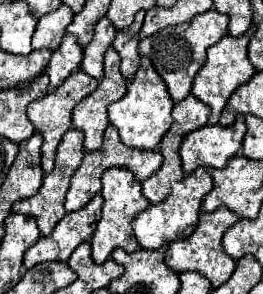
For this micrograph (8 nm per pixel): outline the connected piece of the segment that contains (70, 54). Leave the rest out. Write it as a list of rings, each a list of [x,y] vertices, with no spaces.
[[[66,33],[62,45],[52,53],[52,59],[46,67],[46,73],[50,77],[48,91],[54,91],[72,71],[76,71],[82,63],[82,57],[84,57],[84,49],[78,45],[76,37]]]

